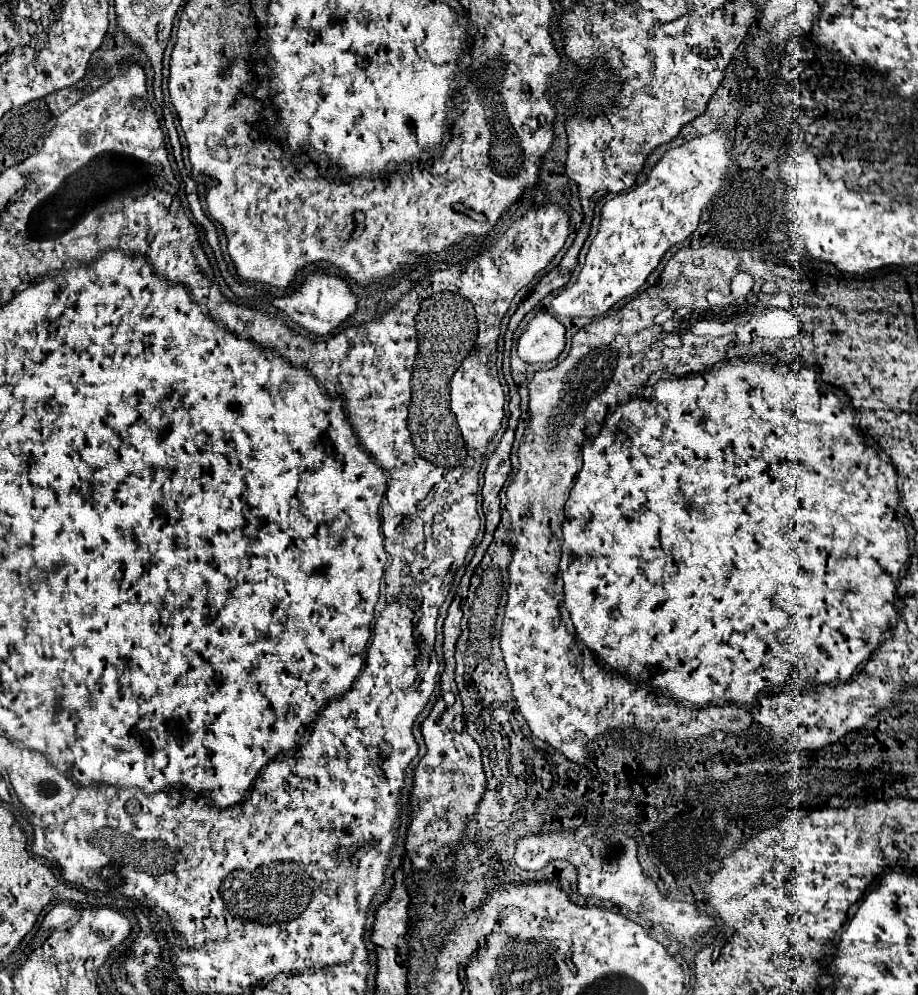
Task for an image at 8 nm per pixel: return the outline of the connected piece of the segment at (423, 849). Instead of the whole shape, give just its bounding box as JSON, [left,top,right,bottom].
[406,606,486,872]

